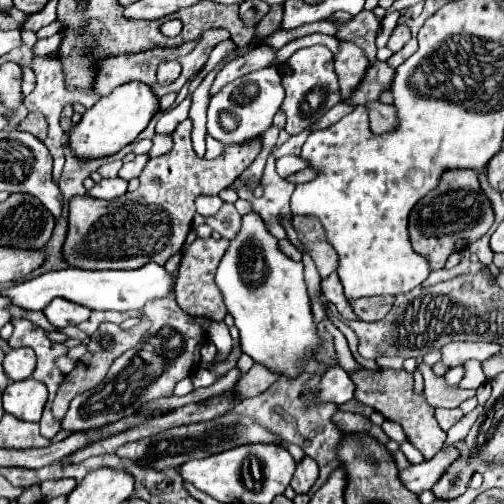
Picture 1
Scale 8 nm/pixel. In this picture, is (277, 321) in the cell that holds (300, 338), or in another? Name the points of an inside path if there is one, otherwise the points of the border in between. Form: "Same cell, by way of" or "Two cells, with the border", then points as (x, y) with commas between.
Same cell, by way of (289, 328)

